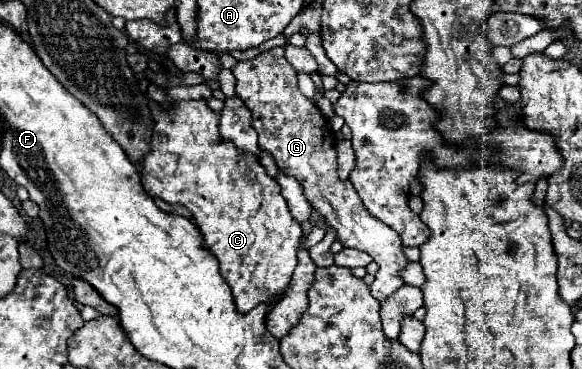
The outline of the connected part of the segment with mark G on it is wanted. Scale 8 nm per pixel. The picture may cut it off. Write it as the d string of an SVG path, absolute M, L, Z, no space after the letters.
M274 47L252 61L238 61L236 67L232 67L232 73L236 77L236 97L240 97L252 113L252 127L258 133L260 149L266 149L272 155L280 171L300 181L306 201L318 211L324 223L334 229L336 241L344 247L356 247L372 255L380 271L376 273L376 285L370 285L370 291L379 301L388 298L404 285L398 277L400 269L408 263L402 255L402 241L394 229L366 211L352 183L338 177L334 147L336 133L332 131L330 121L322 117L316 103L300 93L296 71L286 61L284 49Z

